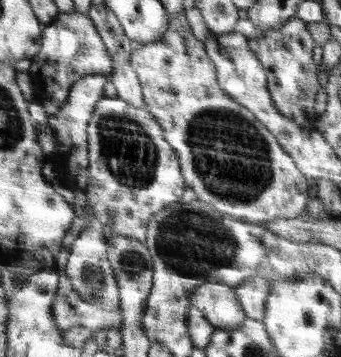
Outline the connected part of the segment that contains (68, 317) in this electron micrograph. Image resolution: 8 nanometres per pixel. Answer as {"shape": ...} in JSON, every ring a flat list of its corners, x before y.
{"shape":[[60,271,58,290,52,304,53,320,64,332,74,326,82,326,93,332,98,329,118,329,123,326,121,309,105,310,98,304,83,300,75,290,66,273]]}

